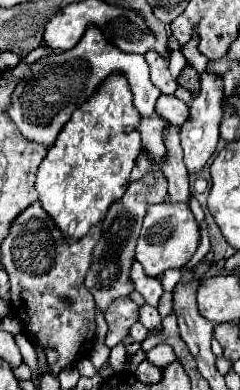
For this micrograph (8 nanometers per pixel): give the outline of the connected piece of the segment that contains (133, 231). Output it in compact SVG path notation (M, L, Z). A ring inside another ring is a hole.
M162 179L156 187L144 187L144 183L130 183L124 197L108 209L108 213L102 221L102 237L94 247L92 265L86 273L86 287L94 295L94 301L102 313L108 309L108 305L114 299L128 297L134 291L134 283L130 279L130 267L134 263L136 239L140 235L142 221L144 221L148 207L154 203L164 203L166 195L168 195L166 179Z

